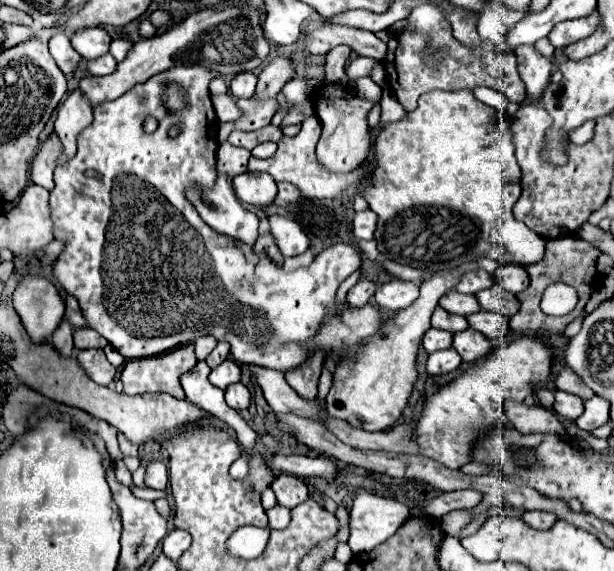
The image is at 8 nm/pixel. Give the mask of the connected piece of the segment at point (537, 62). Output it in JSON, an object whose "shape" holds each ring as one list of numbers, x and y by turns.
{"shape":[[518,45,514,49,514,55,518,61,518,73,528,89,528,99,532,103,540,101,544,85,550,83,550,73,552,73,550,59,538,53,534,45]]}

